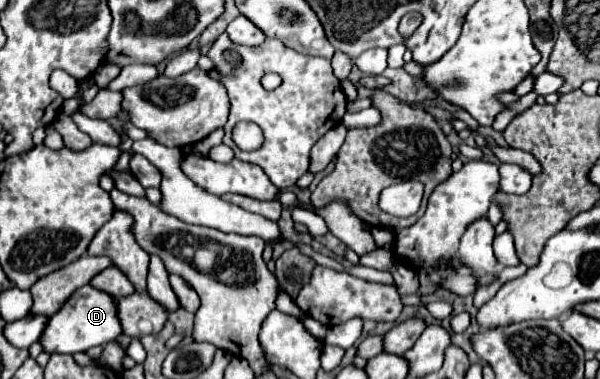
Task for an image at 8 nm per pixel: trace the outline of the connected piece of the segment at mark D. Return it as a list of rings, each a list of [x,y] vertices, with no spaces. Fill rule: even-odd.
[[[84,285],[78,289],[62,309],[50,317],[46,325],[46,333],[42,333],[42,345],[48,353],[78,353],[88,351],[92,345],[106,345],[116,341],[122,335],[122,325],[118,319],[118,301],[92,285]]]

